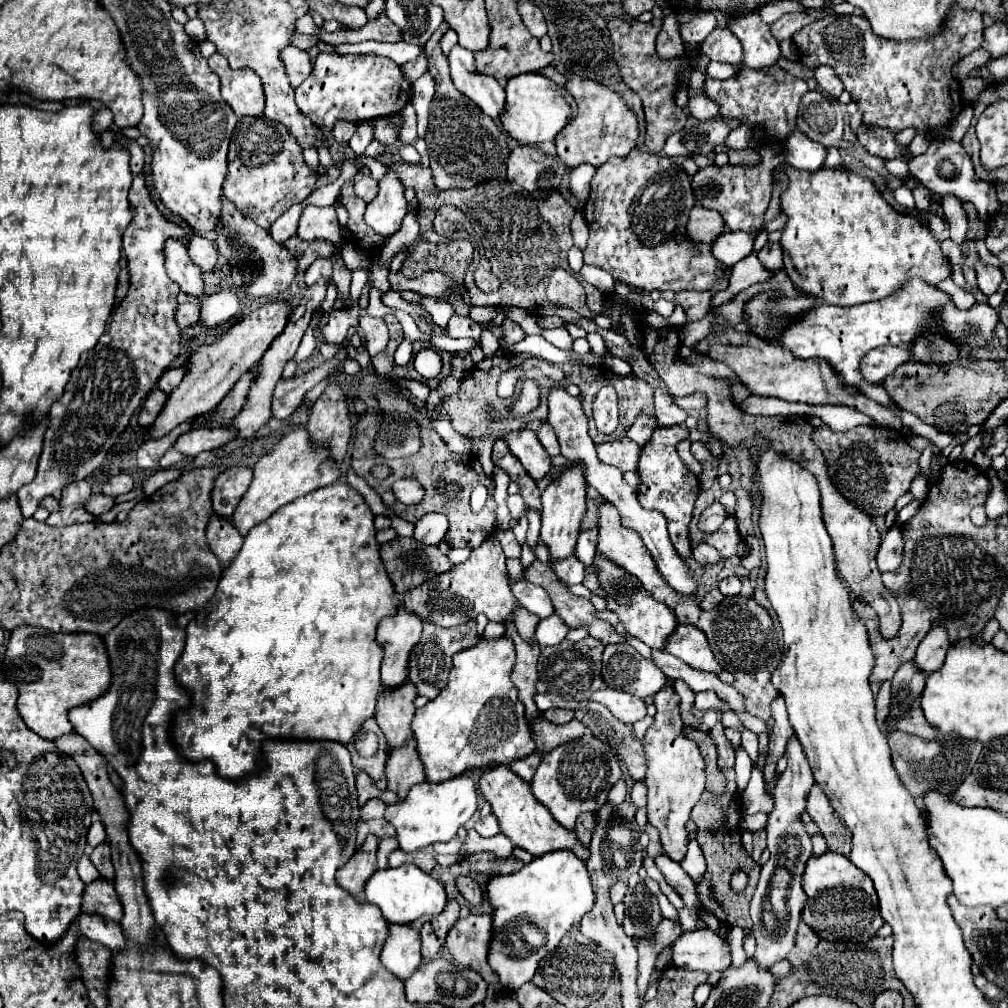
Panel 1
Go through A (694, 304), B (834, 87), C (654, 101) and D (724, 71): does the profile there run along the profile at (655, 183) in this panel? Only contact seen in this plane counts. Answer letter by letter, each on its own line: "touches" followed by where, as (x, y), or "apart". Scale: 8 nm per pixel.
A: touches (695, 290)
B: apart
C: touches (654, 152)
D: apart

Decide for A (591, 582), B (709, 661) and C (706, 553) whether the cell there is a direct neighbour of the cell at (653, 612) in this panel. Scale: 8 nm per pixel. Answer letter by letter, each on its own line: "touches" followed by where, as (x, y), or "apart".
A: touches (598, 580)
B: touches (670, 636)
C: apart

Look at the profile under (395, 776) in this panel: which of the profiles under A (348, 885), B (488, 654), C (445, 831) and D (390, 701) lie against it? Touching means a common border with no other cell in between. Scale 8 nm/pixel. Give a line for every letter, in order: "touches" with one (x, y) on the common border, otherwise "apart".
A: apart
B: touches (420, 759)
C: touches (410, 789)
D: touches (403, 745)

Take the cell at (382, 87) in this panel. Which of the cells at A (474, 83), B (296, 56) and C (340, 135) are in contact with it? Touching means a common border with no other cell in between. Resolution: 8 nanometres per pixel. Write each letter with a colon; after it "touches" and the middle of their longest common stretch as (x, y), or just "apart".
A: apart
B: touches (306, 78)
C: touches (344, 120)

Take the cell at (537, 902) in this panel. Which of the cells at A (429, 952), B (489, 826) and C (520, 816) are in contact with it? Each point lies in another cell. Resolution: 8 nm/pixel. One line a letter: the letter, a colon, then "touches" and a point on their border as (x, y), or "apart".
A: apart
B: apart
C: touches (563, 849)

